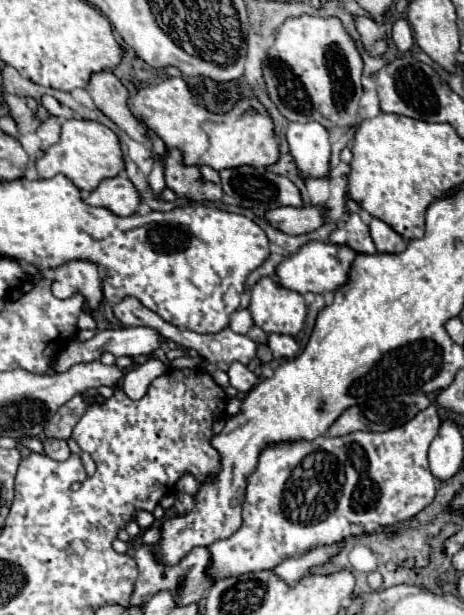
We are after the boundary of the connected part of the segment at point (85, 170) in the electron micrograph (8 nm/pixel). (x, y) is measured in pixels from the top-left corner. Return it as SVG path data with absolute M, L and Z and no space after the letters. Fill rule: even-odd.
M64 120L60 142L46 148L34 166L40 178L52 178L56 174L64 174L68 180L74 182L76 188L92 192L102 180L120 174L124 170L124 160L120 142L112 130L90 120Z

